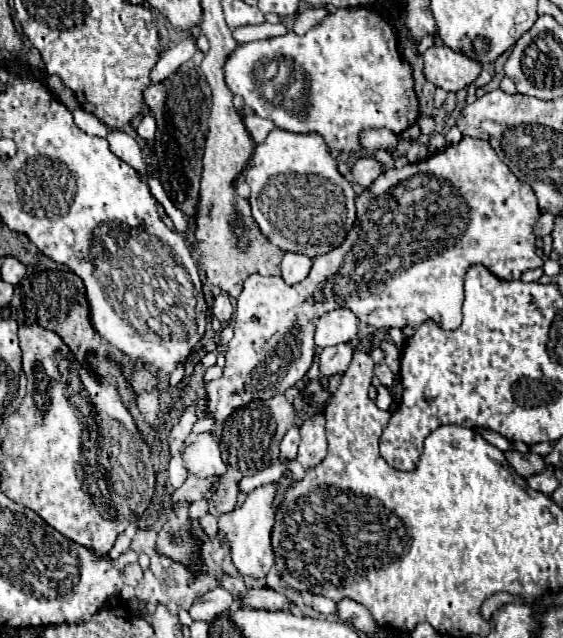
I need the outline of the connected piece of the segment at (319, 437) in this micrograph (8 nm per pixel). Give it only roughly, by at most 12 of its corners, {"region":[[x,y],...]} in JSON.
{"region":[[325,416],[307,418],[297,460],[315,466],[327,454]]}

